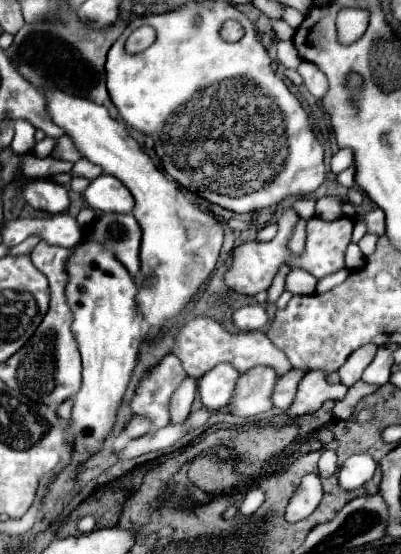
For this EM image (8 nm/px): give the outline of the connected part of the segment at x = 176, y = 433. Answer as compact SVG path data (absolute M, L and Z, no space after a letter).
M168 424L160 430L154 430L154 432L148 432L144 436L136 438L136 440L130 440L122 450L116 452L116 456L120 460L130 460L130 458L142 456L146 452L168 448L182 436L184 436L184 426L182 424Z

